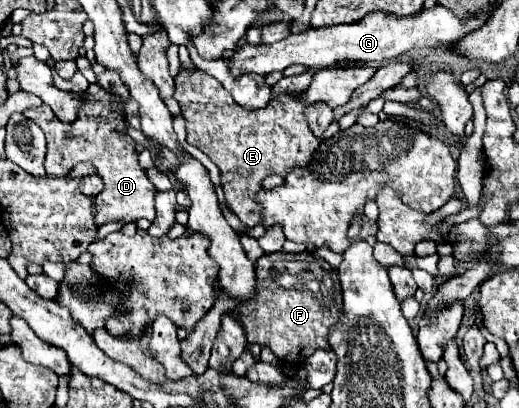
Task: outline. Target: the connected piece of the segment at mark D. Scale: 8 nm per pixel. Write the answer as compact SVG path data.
M46 104L36 108L36 120L34 120L46 134L48 140L48 152L44 160L44 168L48 176L66 176L78 162L88 160L94 164L96 172L104 180L104 190L96 198L96 224L106 222L136 222L140 218L154 220L154 196L156 188L148 180L146 172L138 164L138 152L136 142L128 136L128 122L126 114L118 112L112 120L104 120L100 124L100 118L96 122L78 122L74 124L62 124L51 108Z

